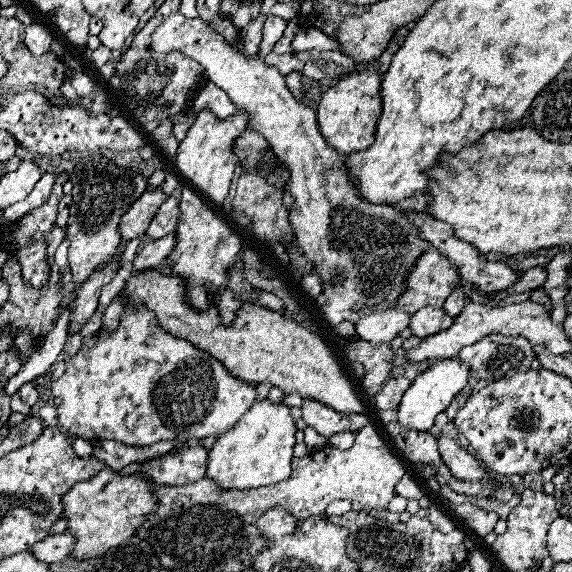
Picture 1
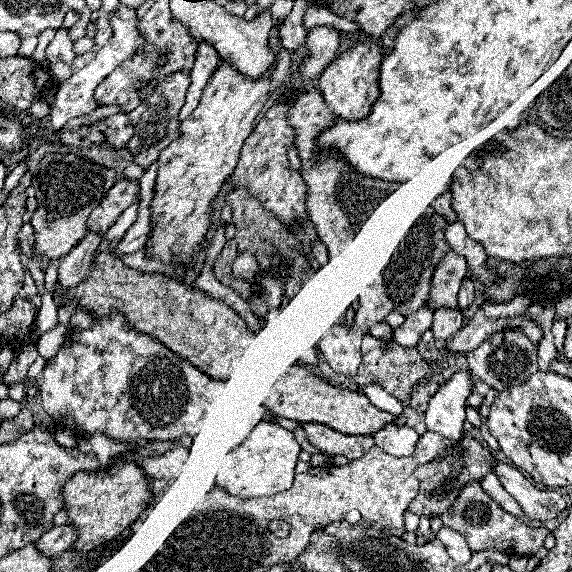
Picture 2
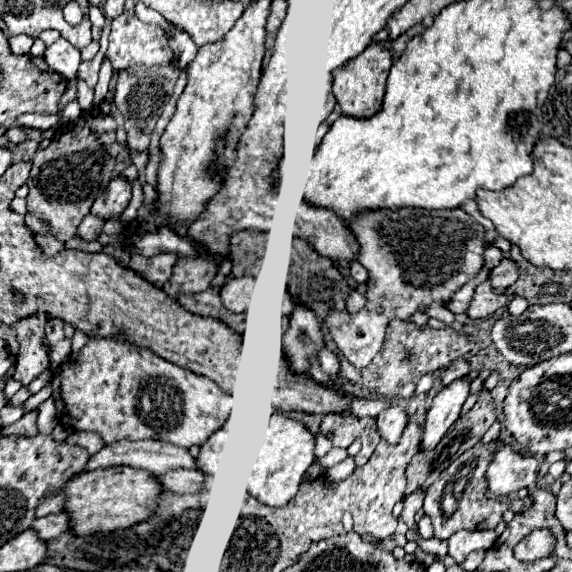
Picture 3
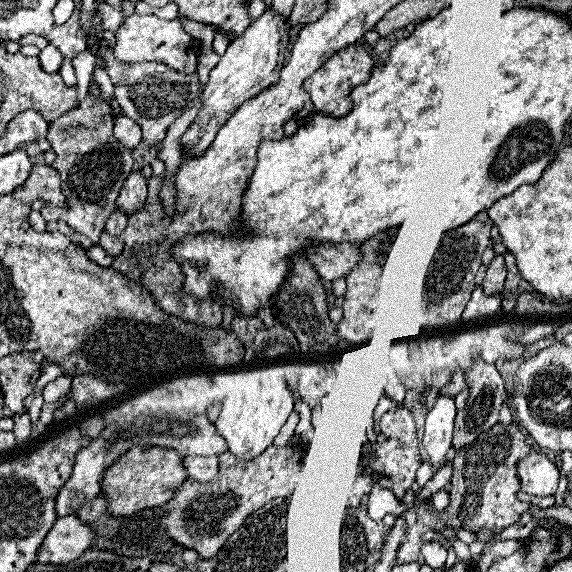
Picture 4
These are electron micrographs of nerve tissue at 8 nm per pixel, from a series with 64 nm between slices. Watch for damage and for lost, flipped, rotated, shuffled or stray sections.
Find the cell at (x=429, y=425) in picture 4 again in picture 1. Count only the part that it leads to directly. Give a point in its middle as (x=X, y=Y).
(x=434, y=389)

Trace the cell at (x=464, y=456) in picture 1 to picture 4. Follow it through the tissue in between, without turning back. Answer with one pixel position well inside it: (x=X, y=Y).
(x=538, y=476)

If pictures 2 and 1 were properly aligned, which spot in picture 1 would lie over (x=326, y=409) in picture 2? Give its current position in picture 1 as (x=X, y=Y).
(x=329, y=380)

